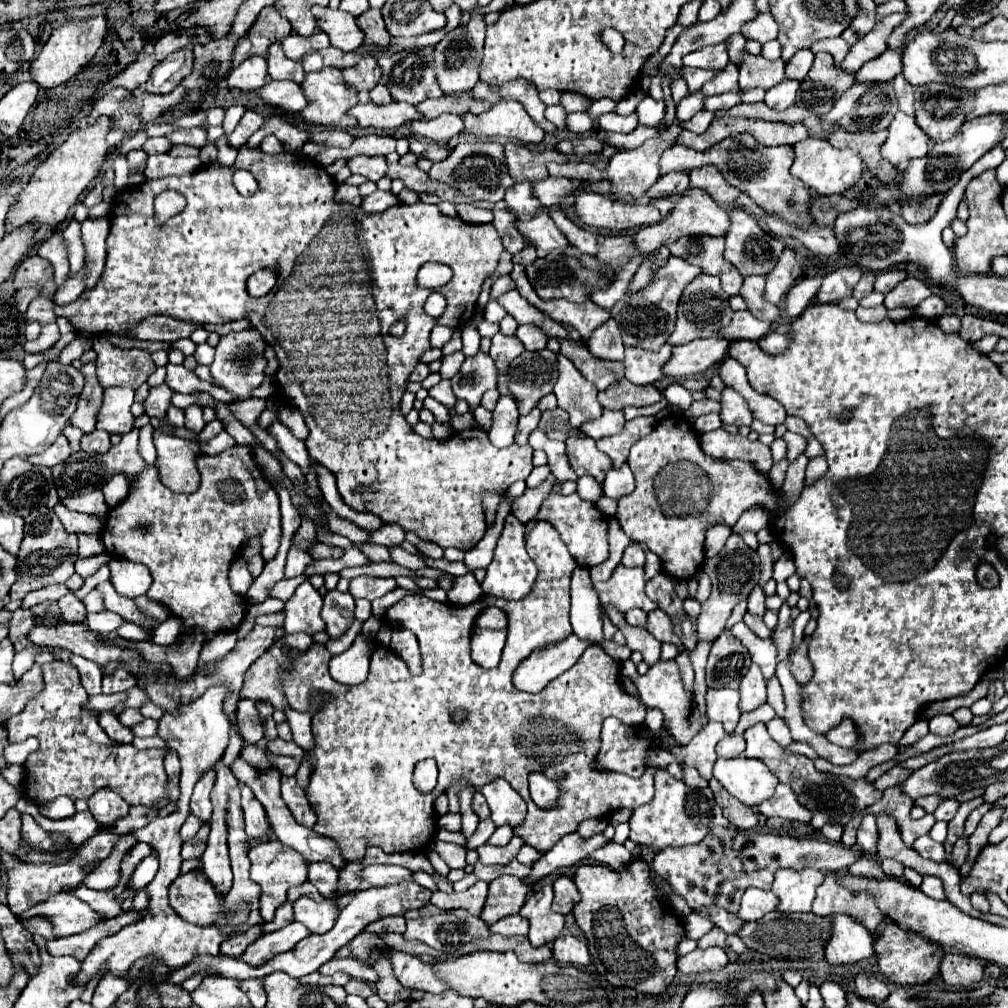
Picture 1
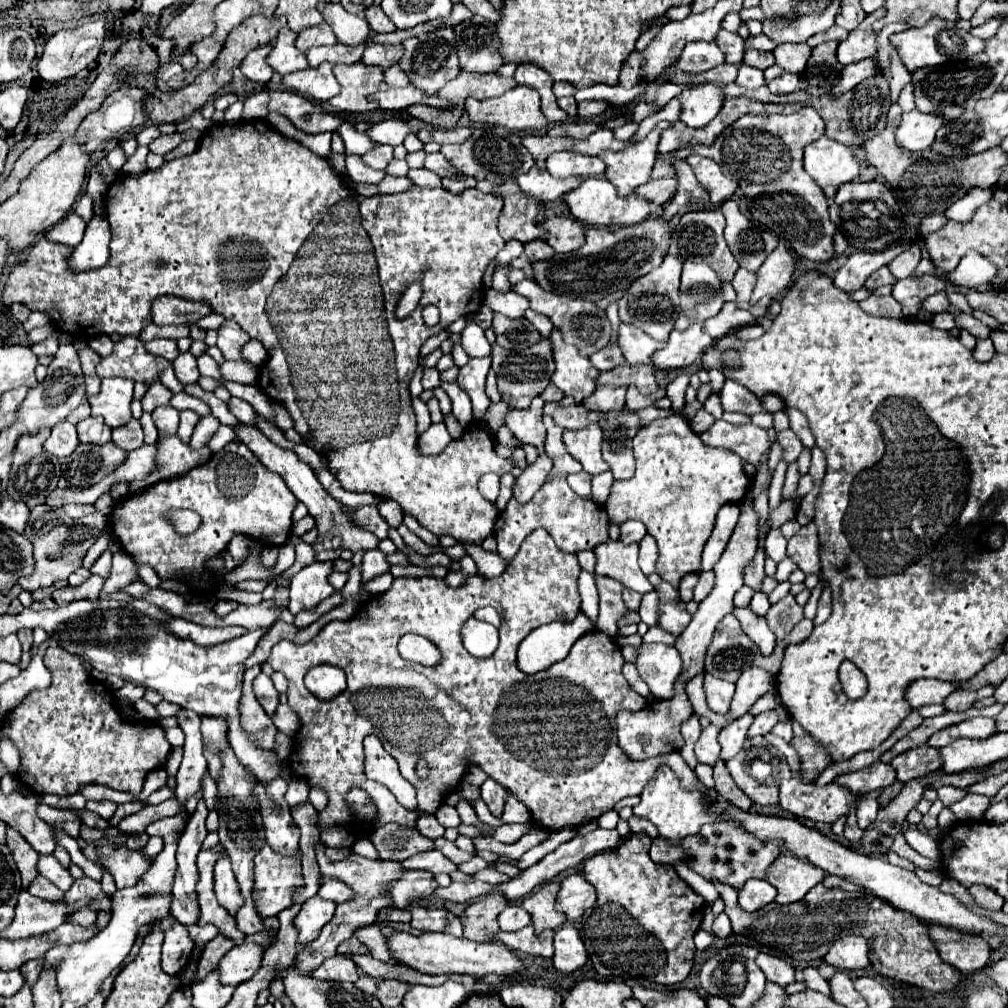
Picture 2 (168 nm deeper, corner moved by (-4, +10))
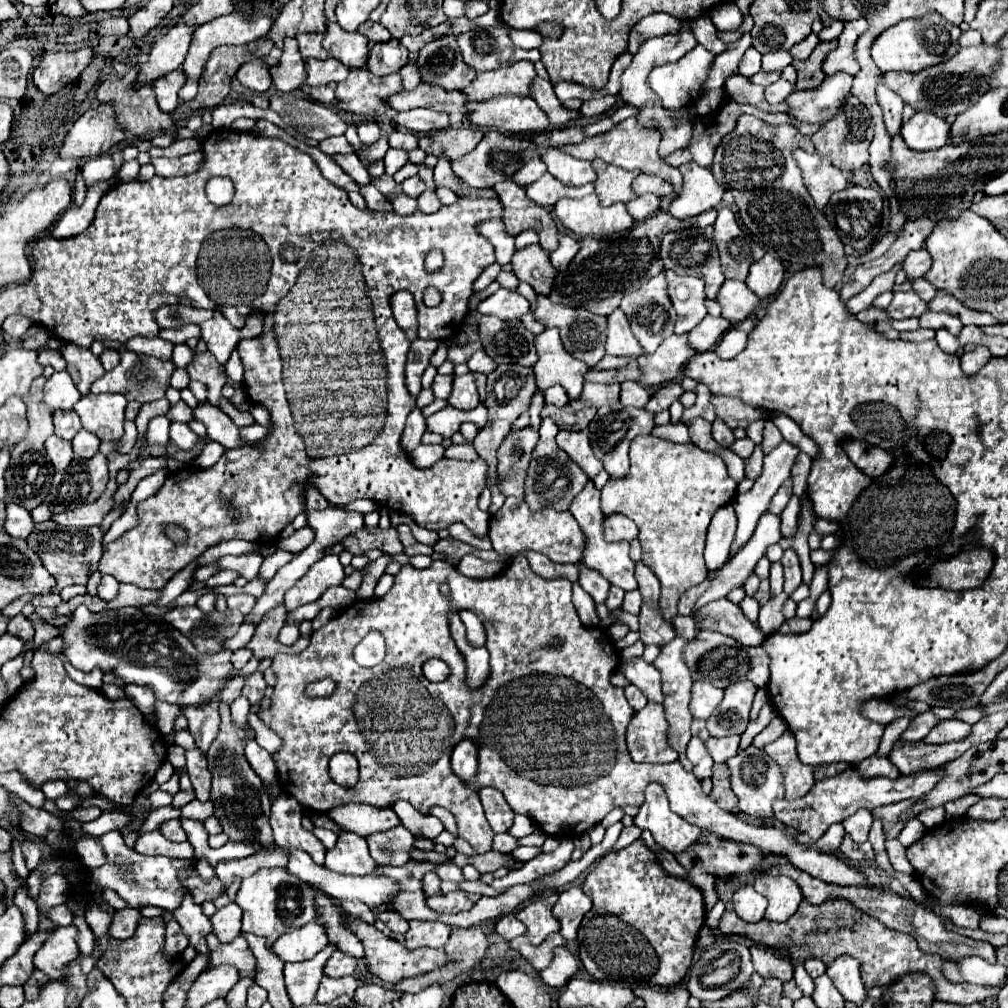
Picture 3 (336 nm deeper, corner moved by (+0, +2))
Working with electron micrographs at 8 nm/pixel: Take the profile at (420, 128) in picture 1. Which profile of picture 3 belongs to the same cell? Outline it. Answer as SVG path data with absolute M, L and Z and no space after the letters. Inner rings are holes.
M410 109L404 113L396 113L394 121L410 131L420 131L420 133L440 131L450 125L446 113L438 113L432 109Z

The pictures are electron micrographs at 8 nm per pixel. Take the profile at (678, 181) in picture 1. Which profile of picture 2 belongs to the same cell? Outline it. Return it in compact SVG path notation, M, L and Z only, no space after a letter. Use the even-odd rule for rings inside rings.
M666 177L666 179L648 181L646 185L640 185L634 193L638 197L646 197L646 201L650 203L664 205L674 197L674 191L676 191L676 177Z

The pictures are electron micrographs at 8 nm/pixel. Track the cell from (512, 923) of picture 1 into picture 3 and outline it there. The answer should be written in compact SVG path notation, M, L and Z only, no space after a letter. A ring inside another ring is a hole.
M504 915L496 921L496 933L502 935L506 941L512 941L514 937L518 935L524 935L526 933L526 925L522 921L516 919L516 915Z

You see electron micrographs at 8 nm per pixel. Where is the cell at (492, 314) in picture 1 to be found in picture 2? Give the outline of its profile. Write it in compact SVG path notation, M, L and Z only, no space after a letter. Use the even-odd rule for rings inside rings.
M498 265L498 269L494 271L494 283L492 283L492 289L496 291L506 291L510 289L510 281L508 281L508 269L510 265Z

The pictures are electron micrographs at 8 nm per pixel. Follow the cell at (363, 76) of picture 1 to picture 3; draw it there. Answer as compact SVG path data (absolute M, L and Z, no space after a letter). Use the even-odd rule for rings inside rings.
M390 39L386 43L374 43L370 47L366 67L374 75L390 75L398 73L406 63L410 63L406 47L402 47L398 39Z

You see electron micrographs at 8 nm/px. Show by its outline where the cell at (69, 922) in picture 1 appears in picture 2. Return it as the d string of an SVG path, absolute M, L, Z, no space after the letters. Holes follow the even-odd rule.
M22 891L18 897L14 921L2 931L2 937L14 941L54 931L68 919L64 909L66 909L64 901L50 903L40 897L34 897L28 891Z

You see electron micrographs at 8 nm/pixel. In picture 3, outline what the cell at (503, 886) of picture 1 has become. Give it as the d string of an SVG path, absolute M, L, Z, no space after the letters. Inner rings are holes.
M474 925L468 929L454 929L448 945L444 949L446 949L446 953L450 953L450 957L454 957L454 961L450 965L436 969L434 973L402 979L402 981L394 983L392 989L402 991L402 993L418 993L420 989L426 989L434 983L442 985L446 981L456 979L460 973L466 973L466 971L478 967L488 949L488 935L484 933L484 929L480 925Z

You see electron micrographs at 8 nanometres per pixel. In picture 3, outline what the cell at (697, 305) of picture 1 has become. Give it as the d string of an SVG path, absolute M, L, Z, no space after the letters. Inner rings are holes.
M666 271L668 279L668 293L678 313L676 321L676 335L690 333L706 315L706 293L704 281L698 277L680 277L674 271Z

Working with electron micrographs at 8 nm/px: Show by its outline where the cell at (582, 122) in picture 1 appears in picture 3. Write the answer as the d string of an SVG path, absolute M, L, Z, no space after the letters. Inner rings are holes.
M600 97L600 99L590 99L590 101L584 101L582 107L580 107L580 113L584 117L600 117L604 115L608 109L612 109L612 105L616 103L616 97Z

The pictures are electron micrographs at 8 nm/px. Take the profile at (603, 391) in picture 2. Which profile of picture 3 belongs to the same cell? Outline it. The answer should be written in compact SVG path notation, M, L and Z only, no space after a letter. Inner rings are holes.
M584 383L584 391L578 401L570 403L574 409L584 409L584 407L602 407L604 403L614 403L618 401L620 395L620 385L600 385L600 383Z

